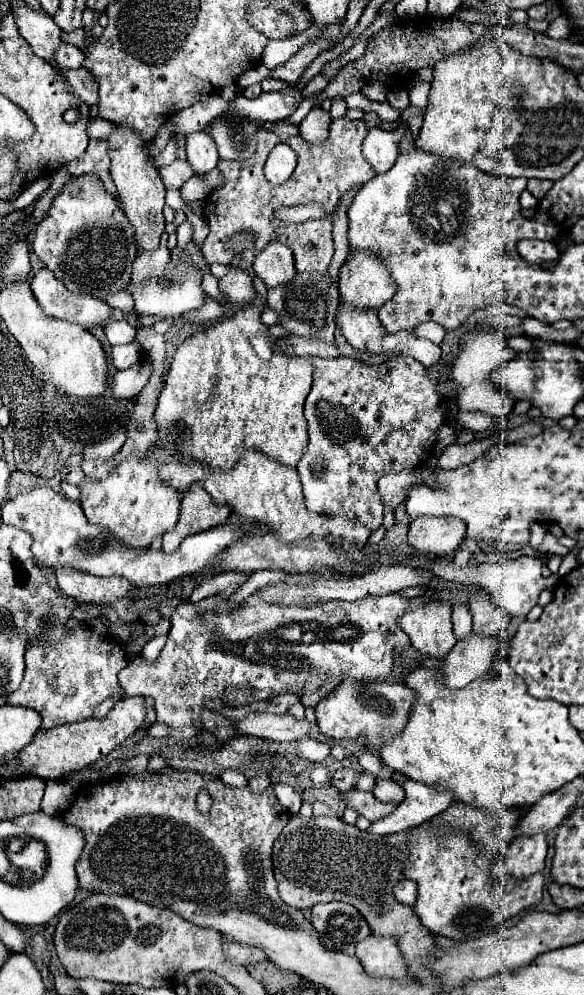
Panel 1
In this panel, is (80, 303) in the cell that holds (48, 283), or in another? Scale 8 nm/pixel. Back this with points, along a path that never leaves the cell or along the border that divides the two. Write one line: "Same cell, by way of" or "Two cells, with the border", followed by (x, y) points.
Same cell, by way of (60, 303)

